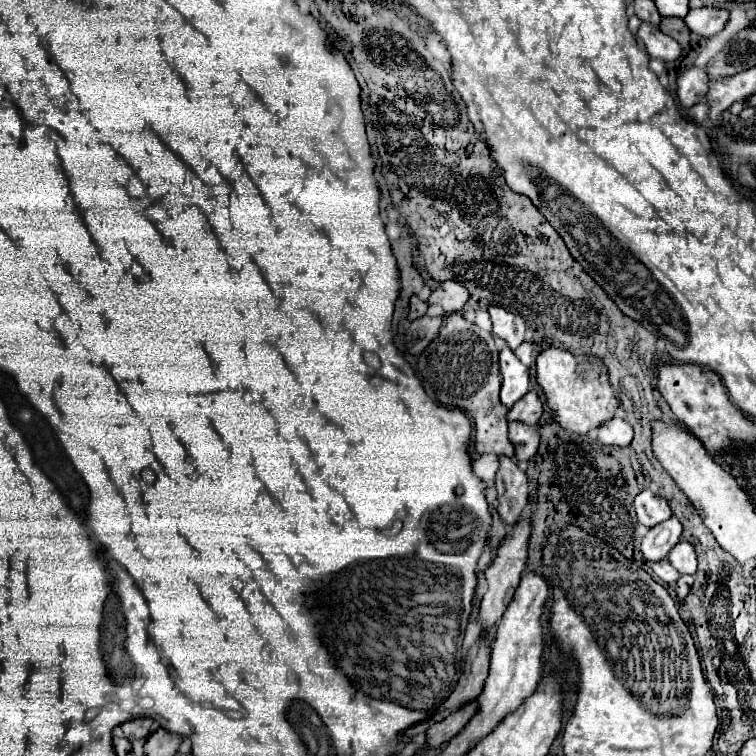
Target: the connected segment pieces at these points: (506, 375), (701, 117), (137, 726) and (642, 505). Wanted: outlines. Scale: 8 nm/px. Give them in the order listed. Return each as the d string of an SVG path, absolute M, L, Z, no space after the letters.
M508 347L500 351L500 373L502 373L500 401L510 409L518 399L522 399L528 393L530 375L528 369L516 359L516 355Z
M702 101L702 103L696 103L694 107L690 107L688 109L688 117L694 121L694 123L704 123L706 121L706 113L708 113L708 109L706 109L708 105Z
M134 717L134 719L128 719L124 725L122 725L122 731L124 731L124 737L128 741L138 741L138 739L146 739L152 731L152 723L154 719L150 717Z
M644 489L642 493L636 495L634 499L634 507L636 507L636 515L638 515L638 523L642 523L644 527L654 527L656 523L662 523L666 519L672 517L670 505L666 499L654 495L650 489Z

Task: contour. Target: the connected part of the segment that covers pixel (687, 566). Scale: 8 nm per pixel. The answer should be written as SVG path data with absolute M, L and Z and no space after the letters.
M680 541L670 553L668 561L680 575L694 575L696 573L696 553L688 541Z

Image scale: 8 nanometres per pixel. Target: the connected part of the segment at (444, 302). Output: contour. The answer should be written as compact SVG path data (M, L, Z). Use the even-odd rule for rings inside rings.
M444 281L438 289L432 291L432 295L428 297L428 305L438 303L446 313L454 313L460 311L462 305L468 301L468 291L456 283L456 281Z

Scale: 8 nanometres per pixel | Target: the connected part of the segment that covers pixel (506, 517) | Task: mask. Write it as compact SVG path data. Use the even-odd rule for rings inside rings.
M500 457L500 469L496 473L498 491L498 515L506 525L516 525L528 503L528 483L524 471L508 459Z

